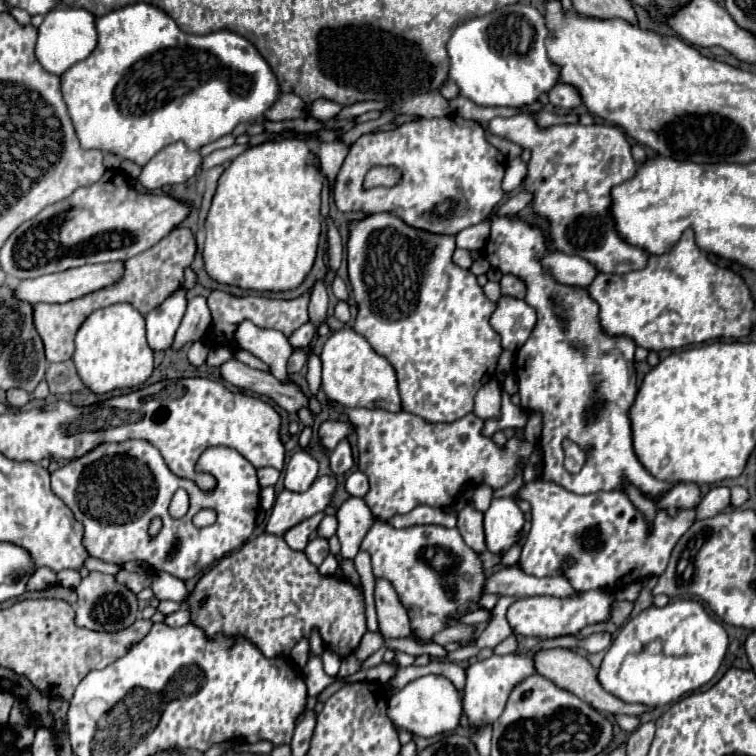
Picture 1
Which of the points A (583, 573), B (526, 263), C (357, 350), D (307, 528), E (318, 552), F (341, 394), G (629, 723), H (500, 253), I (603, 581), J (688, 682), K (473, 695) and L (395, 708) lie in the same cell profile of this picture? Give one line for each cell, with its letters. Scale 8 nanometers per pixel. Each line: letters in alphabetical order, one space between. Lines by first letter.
A I
B H
C F
D
E
G
J
K
L

